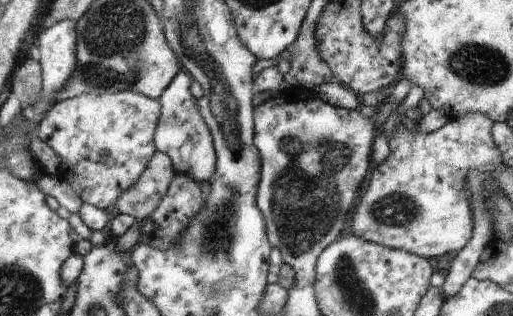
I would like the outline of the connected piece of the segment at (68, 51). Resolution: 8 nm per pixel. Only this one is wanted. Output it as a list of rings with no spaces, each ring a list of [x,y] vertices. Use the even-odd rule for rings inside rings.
[[[63,20],[54,23],[51,27],[44,29],[35,37],[35,44],[39,49],[39,65],[42,69],[42,93],[40,100],[24,108],[21,115],[25,116],[33,125],[32,129],[37,127],[38,123],[44,118],[47,110],[51,109],[55,103],[54,97],[56,93],[66,86],[70,80],[71,74],[74,72],[74,67],[77,63],[76,45],[77,45],[77,24],[73,20]]]

